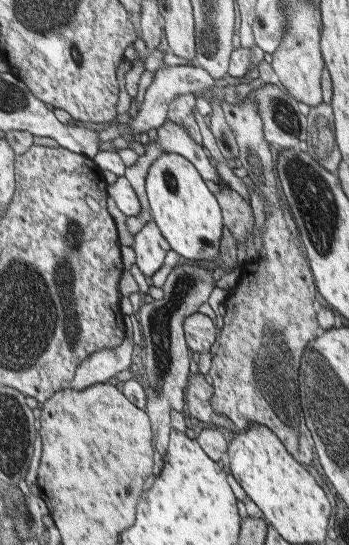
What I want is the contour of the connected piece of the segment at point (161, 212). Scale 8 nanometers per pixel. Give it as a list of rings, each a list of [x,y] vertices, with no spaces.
[[[164,153],[146,177],[146,190],[155,223],[171,244],[171,251],[185,259],[213,259],[219,253],[221,213],[215,197],[207,191],[201,173],[182,155]]]

